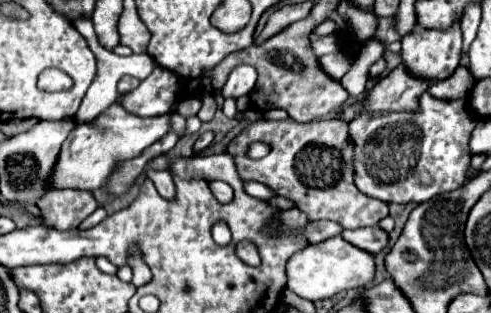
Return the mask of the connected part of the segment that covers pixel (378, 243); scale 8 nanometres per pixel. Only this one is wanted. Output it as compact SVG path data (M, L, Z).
M379 226L359 228L359 230L343 230L341 238L347 240L349 244L357 246L363 252L371 252L373 256L377 252L381 252L387 246L387 240L389 240L389 236Z

